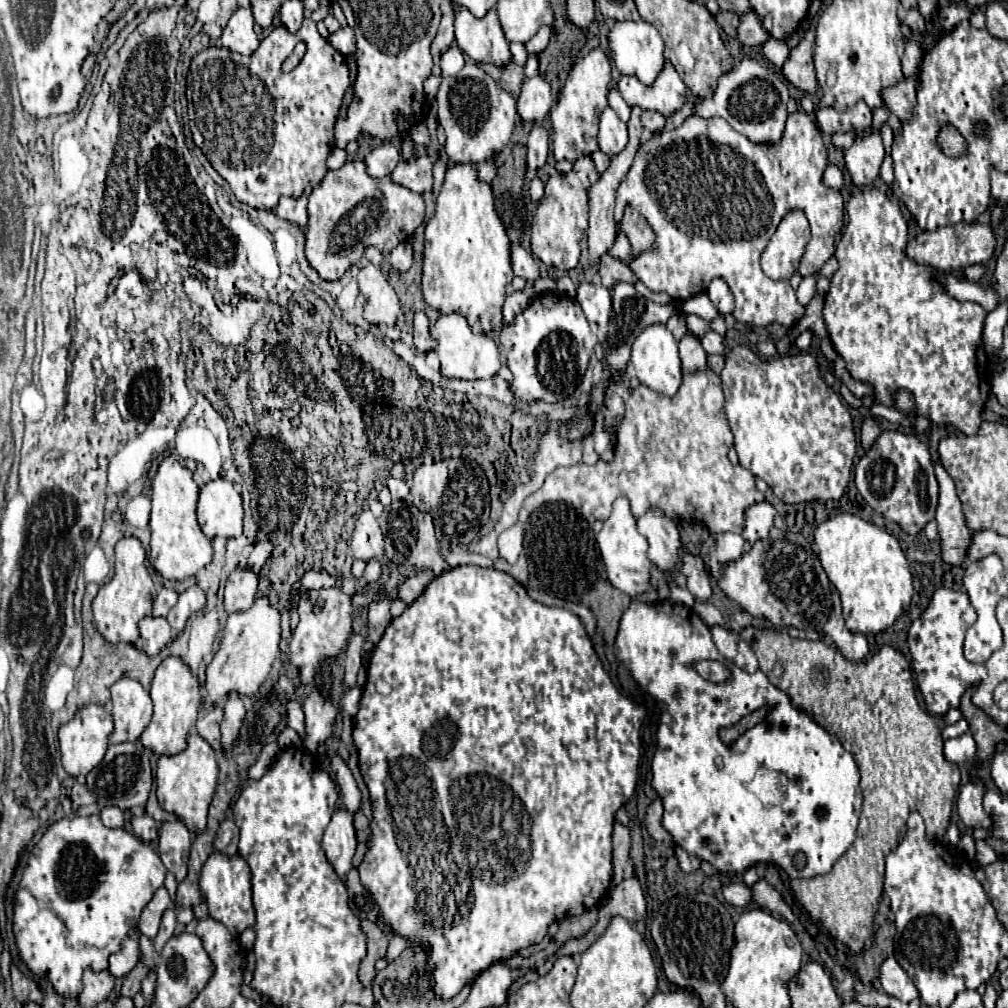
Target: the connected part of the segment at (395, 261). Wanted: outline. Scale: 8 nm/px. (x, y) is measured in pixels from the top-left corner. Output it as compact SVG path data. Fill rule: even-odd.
M403 243L403 245L397 245L391 255L389 255L389 263L399 269L399 271L405 271L411 267L411 259L413 259L413 249L409 243Z

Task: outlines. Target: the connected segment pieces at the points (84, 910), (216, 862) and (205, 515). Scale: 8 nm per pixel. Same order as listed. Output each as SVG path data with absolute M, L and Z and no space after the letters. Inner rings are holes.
M75 815L55 821L31 849L15 893L13 935L21 961L35 975L47 979L57 995L65 999L77 997L81 993L83 971L93 969L97 973L107 969L109 955L119 951L127 931L137 927L141 911L153 893L163 887L165 873L167 869L151 845L125 829L105 827L99 815Z
M211 853L211 857L203 865L199 885L205 893L211 917L221 921L227 929L231 929L231 933L241 935L247 927L255 925L255 909L251 901L251 871L241 855L229 857L225 853Z
M227 479L209 481L199 491L197 521L201 531L213 537L239 537L243 531L241 495Z

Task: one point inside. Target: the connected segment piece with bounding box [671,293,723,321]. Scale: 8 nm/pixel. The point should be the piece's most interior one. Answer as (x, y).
(700, 305)

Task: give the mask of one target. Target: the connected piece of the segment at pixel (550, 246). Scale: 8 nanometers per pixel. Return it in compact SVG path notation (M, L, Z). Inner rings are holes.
M589 155L573 163L573 171L565 175L553 173L545 185L545 195L541 197L531 225L531 251L545 265L553 265L559 271L569 271L576 267L581 255L580 243L586 234L588 217L587 189L597 181L597 169Z

